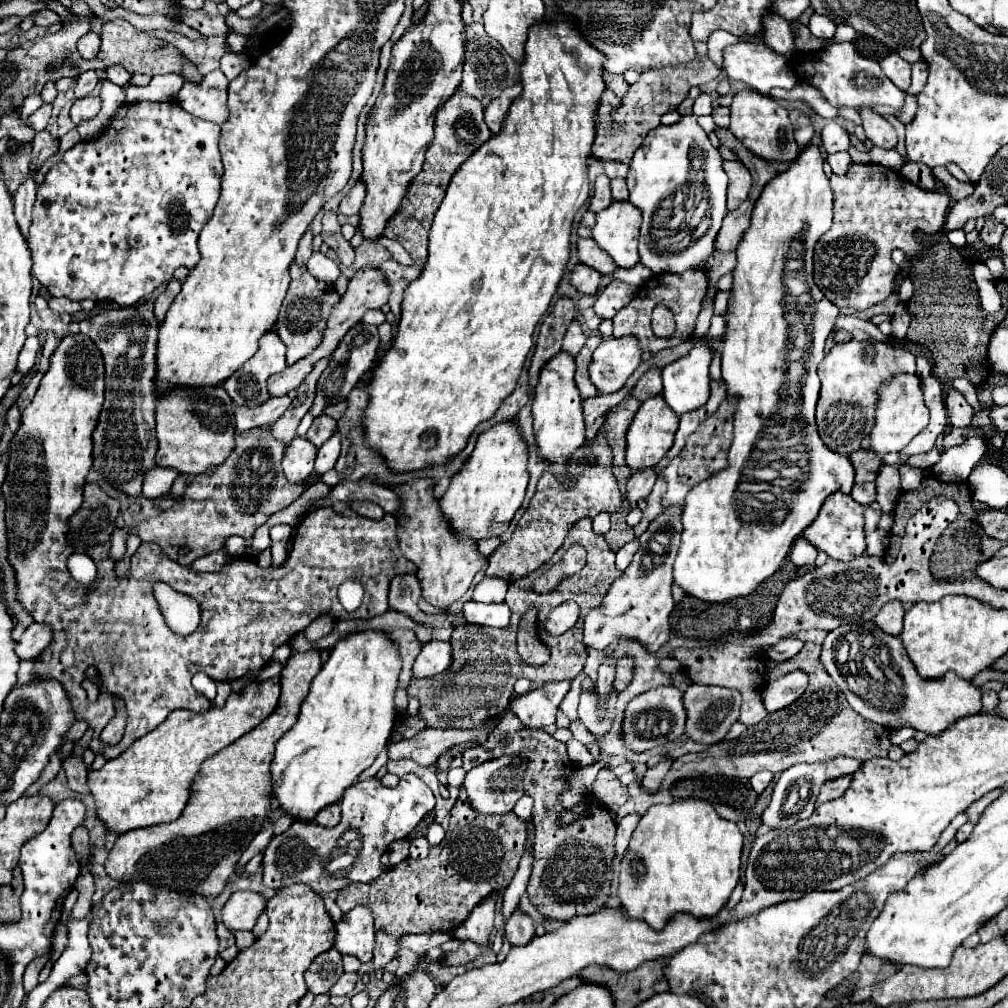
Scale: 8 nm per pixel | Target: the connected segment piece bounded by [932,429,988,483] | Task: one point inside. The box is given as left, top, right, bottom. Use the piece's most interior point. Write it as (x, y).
(957, 463)

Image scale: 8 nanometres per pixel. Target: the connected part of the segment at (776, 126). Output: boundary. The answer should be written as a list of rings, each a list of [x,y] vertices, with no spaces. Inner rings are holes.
[[[740,91],[734,95],[730,109],[732,109],[732,123],[728,129],[750,153],[754,153],[760,159],[776,163],[792,163],[798,157],[800,149],[794,141],[788,111],[780,107],[774,99],[758,95],[756,91]]]

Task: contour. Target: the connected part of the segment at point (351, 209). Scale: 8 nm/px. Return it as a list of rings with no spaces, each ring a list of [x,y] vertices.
[[[358,181],[358,183],[350,189],[348,197],[344,197],[344,199],[340,201],[340,213],[346,215],[346,217],[356,215],[356,213],[360,211],[360,207],[362,207],[364,195],[366,195],[366,185],[364,185],[362,181]]]

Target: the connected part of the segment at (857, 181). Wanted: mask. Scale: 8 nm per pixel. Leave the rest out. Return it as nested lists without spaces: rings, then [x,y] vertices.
[[[850,165],[846,175],[830,177],[832,193],[834,193],[834,223],[828,233],[816,243],[814,249],[814,281],[820,291],[830,299],[836,307],[852,307],[852,309],[868,309],[870,305],[882,303],[894,291],[894,279],[898,273],[898,265],[892,261],[892,249],[902,249],[908,257],[916,257],[924,251],[924,239],[934,237],[942,231],[942,223],[946,221],[946,213],[958,201],[968,197],[974,191],[972,183],[964,183],[954,179],[950,173],[942,171],[942,191],[924,191],[914,187],[910,181],[902,179],[898,173],[882,167],[882,165]]]

